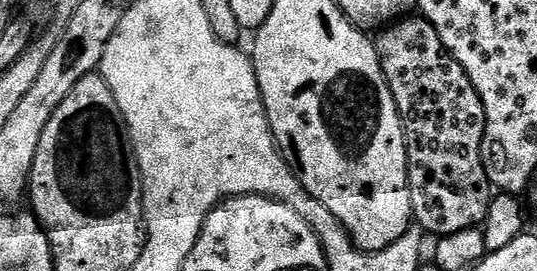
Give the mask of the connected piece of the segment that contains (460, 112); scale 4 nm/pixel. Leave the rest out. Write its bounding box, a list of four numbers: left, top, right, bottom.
[377,17,492,237]

